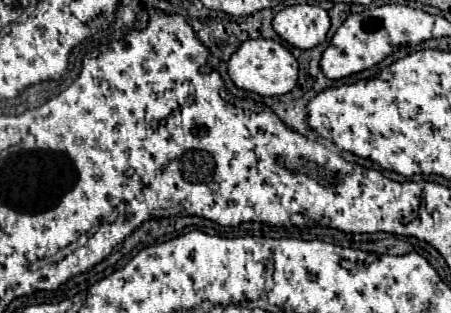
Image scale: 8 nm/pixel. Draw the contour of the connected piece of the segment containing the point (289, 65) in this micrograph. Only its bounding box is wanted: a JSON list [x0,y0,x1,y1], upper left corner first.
[228,40,298,96]

